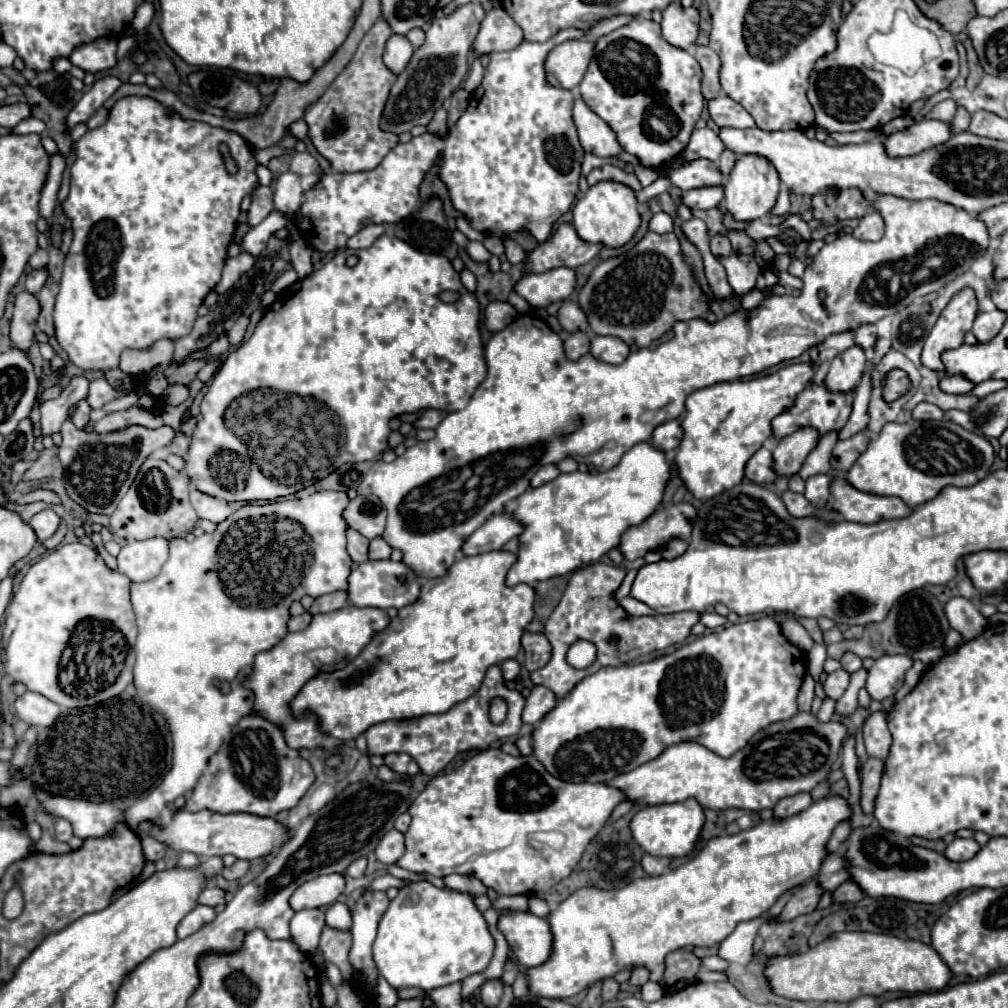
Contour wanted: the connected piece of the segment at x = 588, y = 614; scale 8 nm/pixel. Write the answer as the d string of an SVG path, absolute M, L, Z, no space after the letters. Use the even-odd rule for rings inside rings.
M594 563L594 565L582 567L572 573L568 587L566 587L560 603L548 617L546 629L544 629L544 635L552 645L552 661L548 661L548 665L530 673L530 679L534 685L544 685L544 687L552 689L558 699L562 699L584 677L596 673L598 669L630 663L632 659L636 659L644 653L682 643L690 635L692 625L698 623L698 617L700 617L696 611L632 617L614 597L614 593L620 589L624 577L626 577L624 567L606 565L606 563ZM580 639L596 645L596 661L586 669L574 669L566 661L566 653L568 653L570 645L574 645Z

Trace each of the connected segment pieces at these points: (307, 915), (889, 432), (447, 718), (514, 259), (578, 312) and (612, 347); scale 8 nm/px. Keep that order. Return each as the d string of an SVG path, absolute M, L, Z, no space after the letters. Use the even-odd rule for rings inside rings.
M304 909L296 911L290 921L292 941L306 955L312 955L318 949L320 933L324 929L324 911L322 909Z
M946 419L888 423L846 473L846 481L864 493L900 497L910 507L918 507L948 485L968 487L982 481L990 473L994 457L988 439Z
M498 665L490 667L482 687L476 695L468 697L466 701L454 705L448 713L440 715L422 715L414 719L402 719L402 721L384 721L376 723L370 729L366 729L368 739L368 753L370 755L388 755L388 753L408 753L420 767L424 775L438 775L458 753L470 751L470 749L486 749L490 743L512 737L522 727L522 709L524 709L524 697L518 691L512 691L504 685L502 671ZM494 697L502 697L508 703L508 717L502 725L494 725L488 719L488 703Z
M506 239L504 247L506 247L506 257L508 257L510 263L524 263L526 251L514 239Z
M564 301L564 305L558 311L558 319L564 331L574 333L574 331L588 331L588 321L582 313L582 309L574 301Z
M596 335L592 339L590 353L604 363L622 363L630 355L630 349L618 337L600 337L600 335Z

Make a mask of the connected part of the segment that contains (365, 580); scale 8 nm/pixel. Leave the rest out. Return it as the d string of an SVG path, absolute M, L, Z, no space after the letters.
M392 559L366 561L352 571L348 583L350 583L348 595L350 595L352 605L356 605L356 607L380 607L380 609L396 607L396 609L402 609L402 607L414 603L420 595L418 575L404 561L392 561Z

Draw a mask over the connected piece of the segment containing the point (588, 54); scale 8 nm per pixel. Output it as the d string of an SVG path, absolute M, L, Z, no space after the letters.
M564 41L556 45L544 63L546 81L552 87L576 89L584 79L588 63L594 53L594 43L588 41Z

